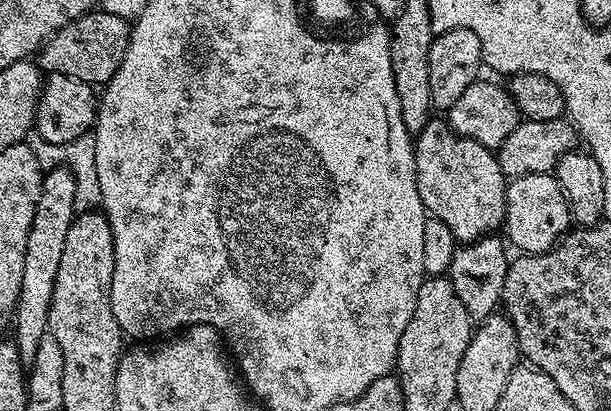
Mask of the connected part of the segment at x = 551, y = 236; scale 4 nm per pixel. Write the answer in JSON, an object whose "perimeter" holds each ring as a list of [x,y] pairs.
{"perimeter":[[[533,173],[513,178],[506,186],[504,237],[523,254],[547,253],[561,242],[571,228],[570,208],[560,191],[560,183],[548,173]]]}

